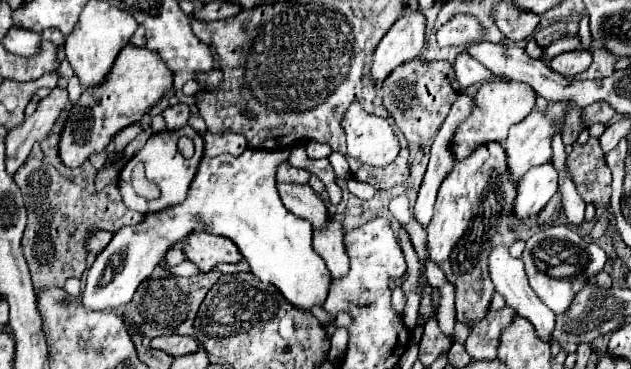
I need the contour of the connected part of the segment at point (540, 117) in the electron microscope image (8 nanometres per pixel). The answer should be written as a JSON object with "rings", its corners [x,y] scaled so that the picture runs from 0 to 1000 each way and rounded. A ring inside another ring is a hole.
{"rings":[[[870,282],[870,304],[867,309],[857,309],[851,298],[845,298],[826,336],[816,336],[810,352],[807,352],[807,369],[797,390],[800,401],[800,417],[803,417],[803,461],[807,461],[807,477],[810,477],[810,493],[823,493],[838,455],[845,450],[857,450],[864,439],[870,439],[873,428],[873,369],[876,369],[876,352],[886,347],[892,336],[892,314],[902,293],[886,287],[886,282]]]}

